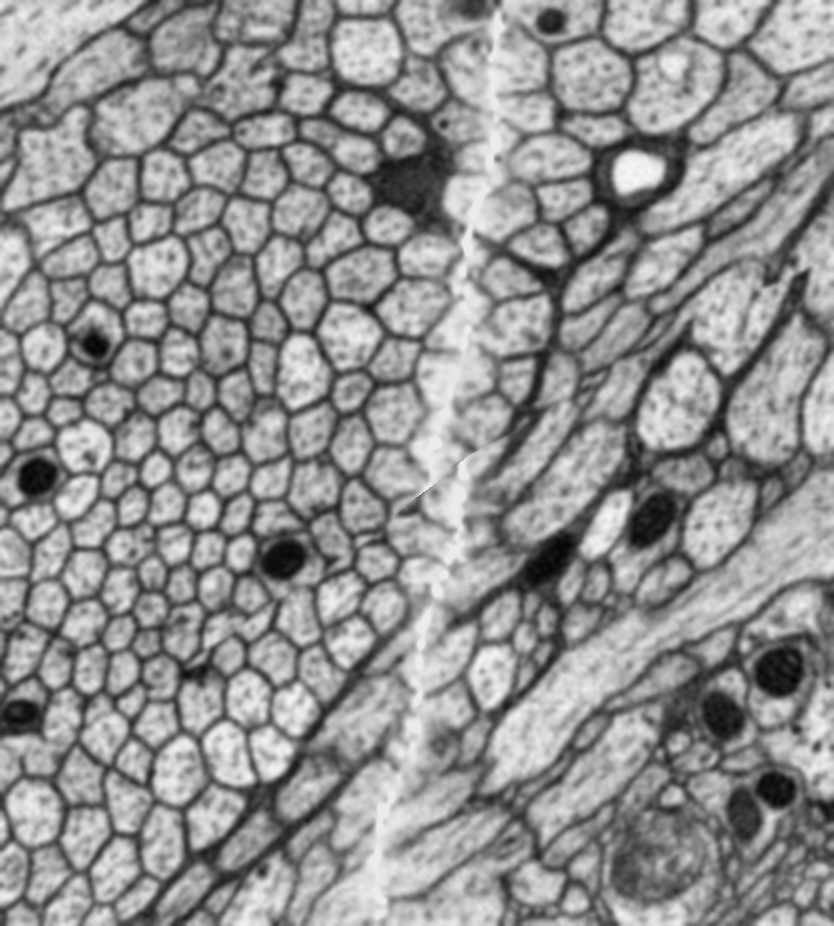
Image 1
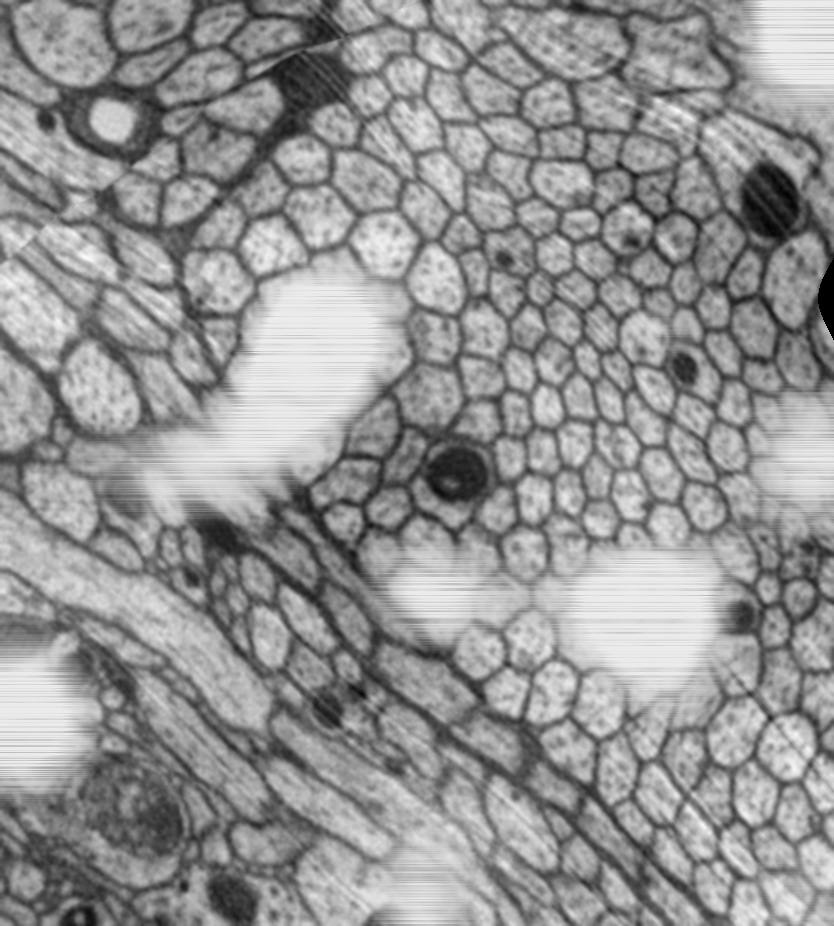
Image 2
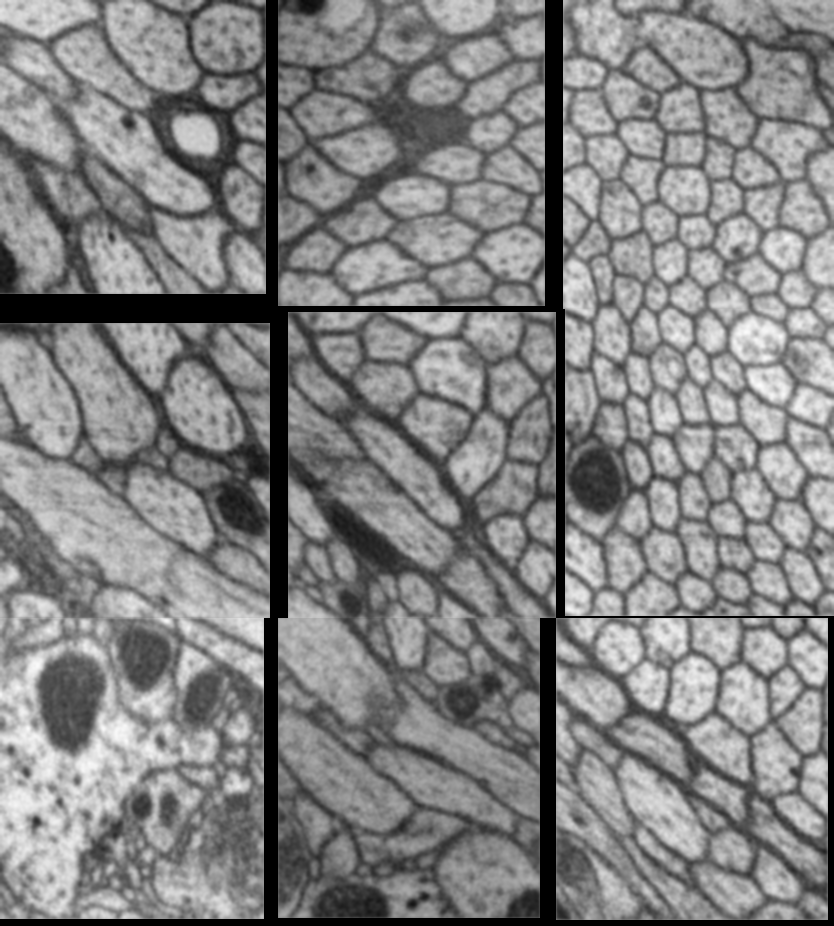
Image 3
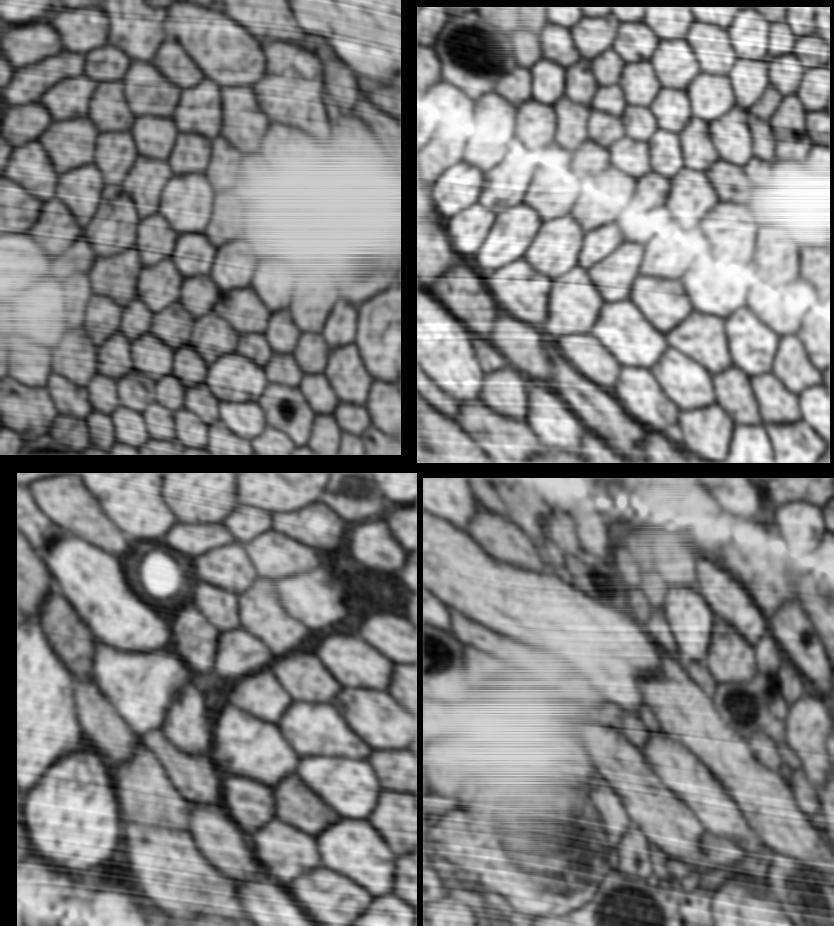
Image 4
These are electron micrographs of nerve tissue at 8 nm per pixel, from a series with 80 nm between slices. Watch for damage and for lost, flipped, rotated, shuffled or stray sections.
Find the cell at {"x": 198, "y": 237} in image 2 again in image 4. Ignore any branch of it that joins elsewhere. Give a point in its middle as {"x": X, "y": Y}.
{"x": 260, "y": 695}

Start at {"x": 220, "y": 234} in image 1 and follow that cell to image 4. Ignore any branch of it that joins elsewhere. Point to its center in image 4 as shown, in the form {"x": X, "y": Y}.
{"x": 145, "y": 180}

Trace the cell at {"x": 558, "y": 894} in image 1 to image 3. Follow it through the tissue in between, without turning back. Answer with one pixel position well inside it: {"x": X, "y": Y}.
{"x": 426, "y": 831}

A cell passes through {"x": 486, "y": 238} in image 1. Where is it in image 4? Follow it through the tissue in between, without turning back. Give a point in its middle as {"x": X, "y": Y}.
{"x": 260, "y": 612}

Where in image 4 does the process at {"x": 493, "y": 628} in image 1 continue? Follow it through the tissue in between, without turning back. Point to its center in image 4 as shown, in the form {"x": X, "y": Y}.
{"x": 672, "y": 561}

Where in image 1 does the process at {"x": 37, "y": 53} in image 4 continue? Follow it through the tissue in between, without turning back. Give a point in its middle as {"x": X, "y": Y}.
{"x": 363, "y": 110}

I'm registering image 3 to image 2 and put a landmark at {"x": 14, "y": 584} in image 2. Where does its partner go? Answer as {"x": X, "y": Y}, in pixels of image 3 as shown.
{"x": 133, "y": 604}

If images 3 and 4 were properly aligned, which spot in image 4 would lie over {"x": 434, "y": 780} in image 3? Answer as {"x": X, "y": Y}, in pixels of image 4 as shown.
{"x": 710, "y": 802}

